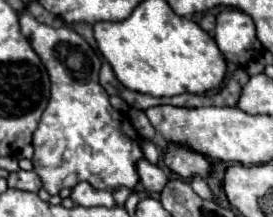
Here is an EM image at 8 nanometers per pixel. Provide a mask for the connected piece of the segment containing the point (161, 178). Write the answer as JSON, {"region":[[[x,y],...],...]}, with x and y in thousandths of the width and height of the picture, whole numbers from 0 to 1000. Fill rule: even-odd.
{"region":[[[516,737],[502,756],[502,783],[509,783],[509,820],[516,820],[516,848],[531,857],[531,876],[546,885],[597,885],[597,857],[612,857],[619,839],[619,811],[582,774],[582,765],[560,765],[531,737]]]}

